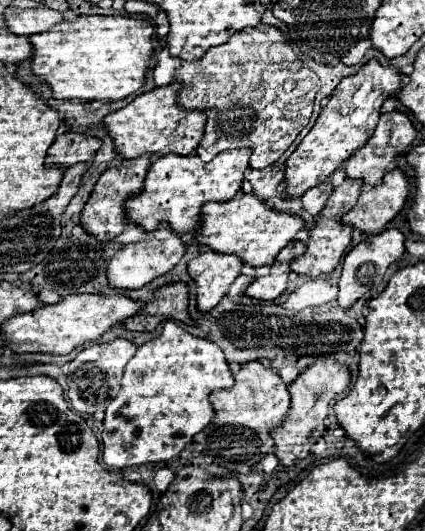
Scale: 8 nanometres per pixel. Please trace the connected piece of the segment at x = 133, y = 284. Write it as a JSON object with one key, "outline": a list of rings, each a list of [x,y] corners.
{"outline":[[[161,225],[155,231],[147,233],[141,241],[125,245],[111,257],[107,265],[107,283],[113,289],[141,289],[155,277],[161,277],[169,269],[173,269],[183,255],[185,255],[185,243],[181,241],[181,237],[175,231],[169,231],[169,227]]]}

